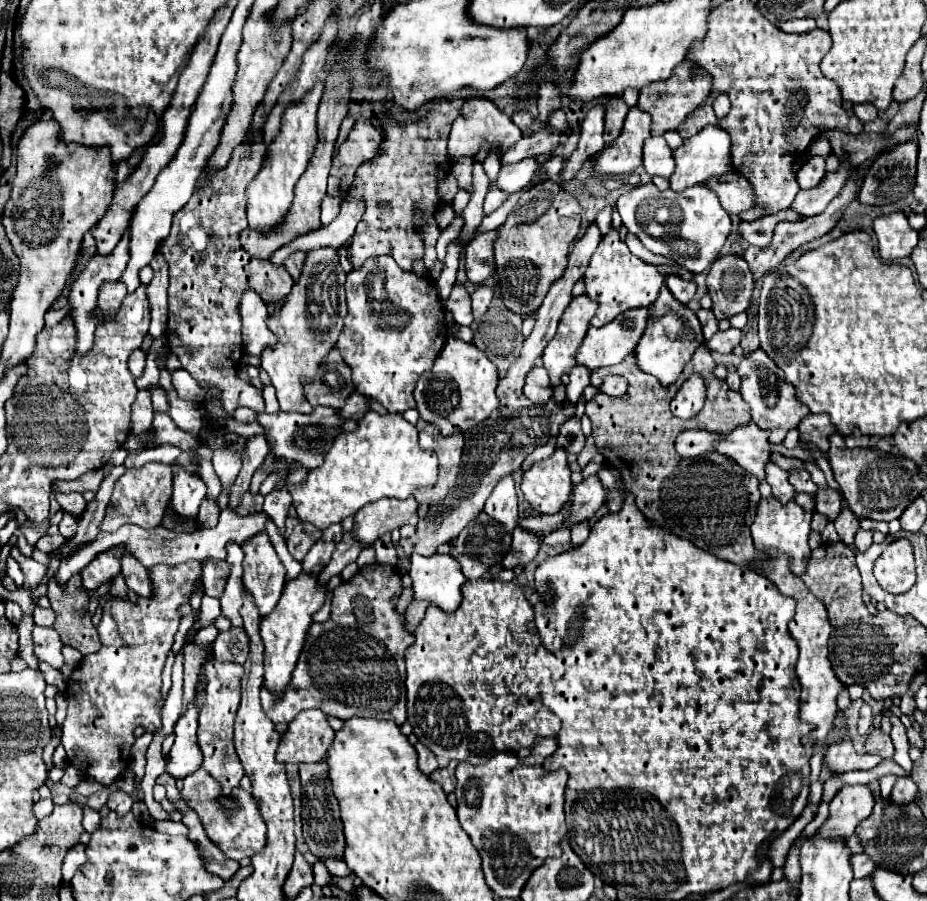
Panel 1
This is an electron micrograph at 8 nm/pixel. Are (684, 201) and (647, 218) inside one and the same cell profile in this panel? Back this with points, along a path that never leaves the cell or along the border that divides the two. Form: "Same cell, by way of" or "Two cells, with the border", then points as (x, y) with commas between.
Same cell, by way of (654, 206)

